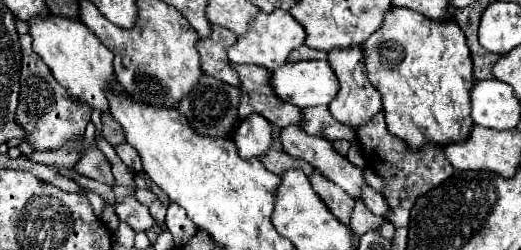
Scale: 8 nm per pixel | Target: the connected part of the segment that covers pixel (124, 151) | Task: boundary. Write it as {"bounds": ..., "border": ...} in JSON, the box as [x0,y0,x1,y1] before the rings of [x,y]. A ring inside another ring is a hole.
{"bounds":[115,143,143,173],"border":[[[129,143],[117,145],[115,151],[117,151],[117,155],[121,157],[121,161],[123,161],[131,171],[143,173],[143,163],[141,163],[141,159],[139,159],[139,153],[137,153]]]}

